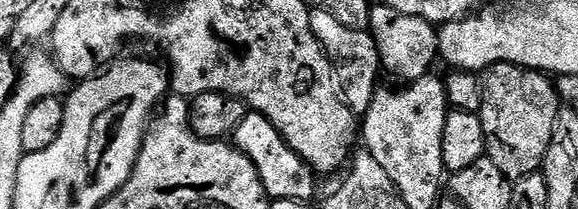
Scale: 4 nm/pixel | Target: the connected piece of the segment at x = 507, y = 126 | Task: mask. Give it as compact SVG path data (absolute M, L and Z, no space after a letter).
M495 63L492 67L488 67L486 71L482 72L481 82L483 84L483 96L481 97L481 105L477 114L481 125L485 129L486 158L491 159L493 165L497 165L497 169L501 169L501 173L505 173L505 177L512 181L536 174L542 168L545 161L545 153L549 149L549 141L553 141L553 129L557 125L557 113L561 106L559 94L555 92L552 76L541 71L536 71L534 67L522 67L520 63Z

